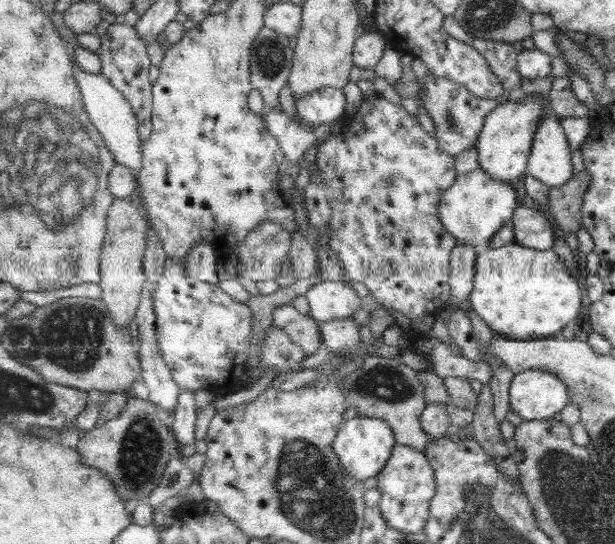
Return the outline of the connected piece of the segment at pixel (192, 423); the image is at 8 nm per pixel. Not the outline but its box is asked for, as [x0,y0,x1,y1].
[171,390,196,446]

